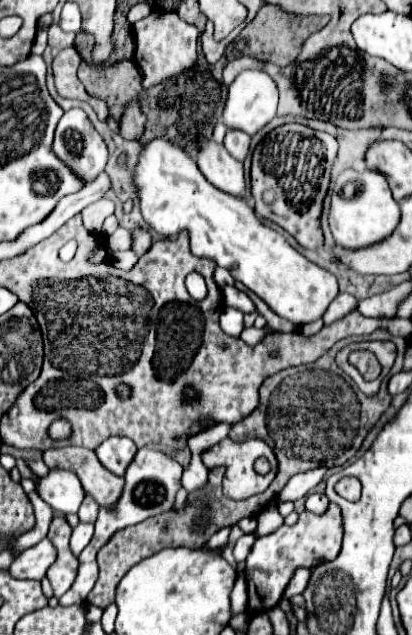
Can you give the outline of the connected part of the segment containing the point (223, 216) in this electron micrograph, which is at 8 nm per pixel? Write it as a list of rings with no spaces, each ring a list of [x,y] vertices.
[[[156,137],[142,145],[132,179],[134,179],[136,195],[140,201],[140,213],[148,229],[154,229],[162,237],[178,235],[180,229],[186,229],[190,235],[190,251],[196,257],[212,259],[218,267],[228,269],[236,281],[242,281],[262,301],[266,301],[266,305],[276,315],[302,327],[310,321],[320,319],[326,307],[330,305],[330,301],[338,295],[338,281],[330,271],[310,263],[304,255],[300,255],[294,247],[290,247],[290,243],[278,231],[262,225],[254,209],[246,203],[244,197],[228,195],[216,189],[212,183],[208,183],[206,177],[196,167],[196,161],[182,147],[170,143],[166,137]]]

